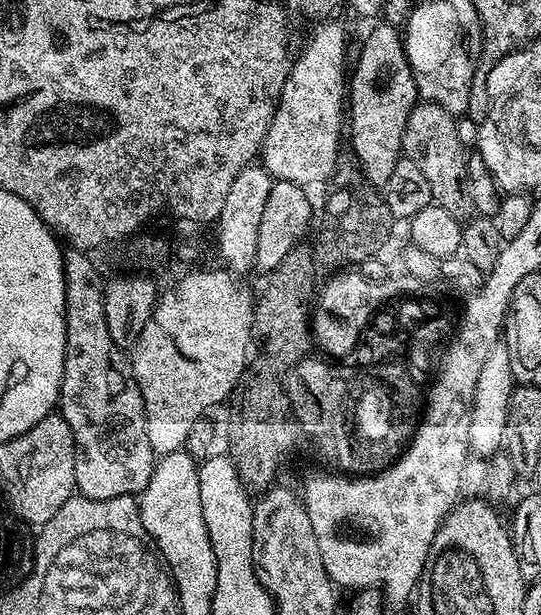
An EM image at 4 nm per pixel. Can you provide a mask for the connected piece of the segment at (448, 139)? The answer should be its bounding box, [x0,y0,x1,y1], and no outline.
[402,101,475,220]

